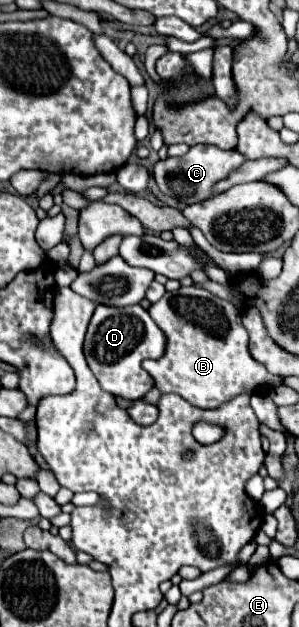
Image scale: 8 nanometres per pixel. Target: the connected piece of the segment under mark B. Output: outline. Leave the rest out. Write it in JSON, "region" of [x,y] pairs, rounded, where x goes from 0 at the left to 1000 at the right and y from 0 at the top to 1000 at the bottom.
{"region":[[[639,455],[639,458],[605,458],[585,467],[552,467],[545,477],[512,483],[498,490],[498,502],[512,512],[545,525],[559,534],[559,560],[538,573],[518,576],[478,576],[478,589],[498,592],[518,604],[518,617],[538,627],[592,627],[652,649],[672,652],[726,652],[746,643],[773,640],[793,630],[853,630],[886,617],[933,614],[946,601],[906,598],[866,576],[846,573],[833,563],[833,531],[806,515],[806,496],[793,496],[766,480],[719,474],[712,467]]]}

